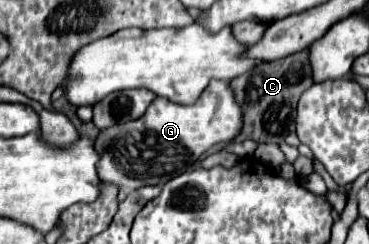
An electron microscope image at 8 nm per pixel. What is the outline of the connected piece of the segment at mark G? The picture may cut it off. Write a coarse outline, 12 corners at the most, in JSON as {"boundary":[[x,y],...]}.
{"boundary":[[226,81],[96,137],[98,175],[164,185],[242,131]]}

